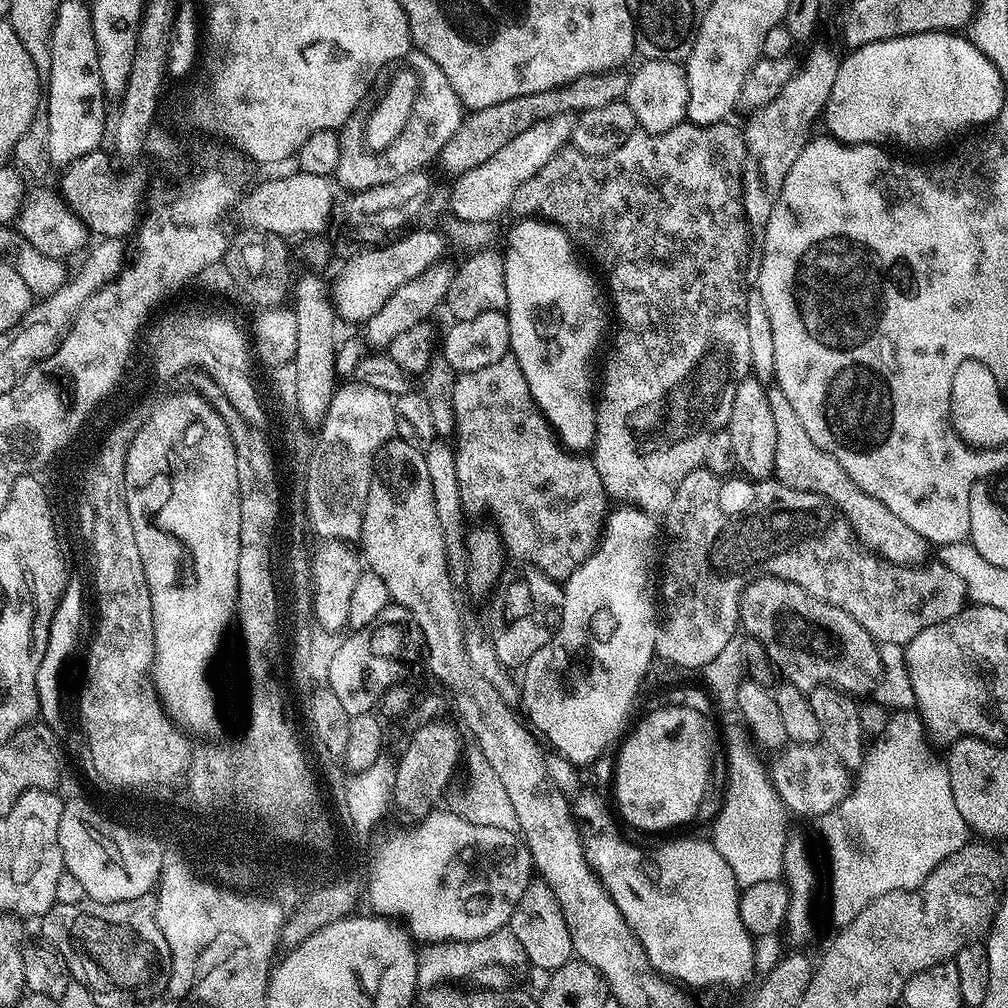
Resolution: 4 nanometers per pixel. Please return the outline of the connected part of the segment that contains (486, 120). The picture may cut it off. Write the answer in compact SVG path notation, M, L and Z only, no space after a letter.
M620 70L595 72L586 74L560 88L542 90L534 94L522 94L518 98L510 98L506 102L498 102L494 106L486 106L469 111L464 120L454 130L454 136L442 146L438 155L441 164L452 178L474 170L474 166L482 166L486 158L494 158L506 142L518 138L522 130L530 130L538 122L552 118L562 112L579 114L586 110L594 110L598 106L610 106L610 102L623 100L628 95L628 76Z

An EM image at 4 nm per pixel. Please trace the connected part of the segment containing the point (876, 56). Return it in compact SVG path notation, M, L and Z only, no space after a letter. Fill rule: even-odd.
M952 30L916 32L913 36L860 44L857 49L841 59L838 78L834 78L832 93L822 113L827 135L844 144L905 144L908 148L932 148L963 128L975 129L987 124L1006 103L1006 85L998 70L972 45L967 35Z

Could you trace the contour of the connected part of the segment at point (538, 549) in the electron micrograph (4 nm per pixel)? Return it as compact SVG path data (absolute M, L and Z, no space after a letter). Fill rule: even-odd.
M509 354L498 362L490 366L482 366L482 370L473 372L462 372L457 375L456 385L453 390L453 414L456 419L454 439L456 438L456 448L454 444L454 455L456 457L456 473L458 474L458 486L460 487L460 499L466 502L467 507L473 508L476 512L489 512L499 535L502 537L503 551L509 557L521 560L524 566L531 566L535 571L545 574L549 579L563 582L568 580L574 570L586 558L591 556L596 550L597 544L602 539L605 521L608 519L610 511L610 497L608 491L602 486L602 478L598 474L596 465L592 463L587 455L577 454L569 450L560 442L553 431L548 419L540 412L540 407L530 394L530 386L526 386L526 378L522 374L522 366L518 366L515 356Z

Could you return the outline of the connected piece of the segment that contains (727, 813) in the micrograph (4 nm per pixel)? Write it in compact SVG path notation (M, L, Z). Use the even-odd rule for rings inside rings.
M747 731L736 732L728 740L728 789L724 805L712 824L712 845L726 858L741 889L758 882L779 880L784 868L784 815L786 809L772 784L769 769L756 757L757 749Z

